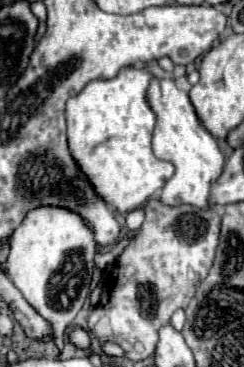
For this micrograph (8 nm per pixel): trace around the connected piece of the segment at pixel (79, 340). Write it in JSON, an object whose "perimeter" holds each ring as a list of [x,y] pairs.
{"perimeter":[[[75,327],[75,329],[71,331],[71,341],[73,341],[75,347],[81,347],[81,349],[89,349],[89,347],[91,347],[89,335],[87,335],[81,327]]]}

